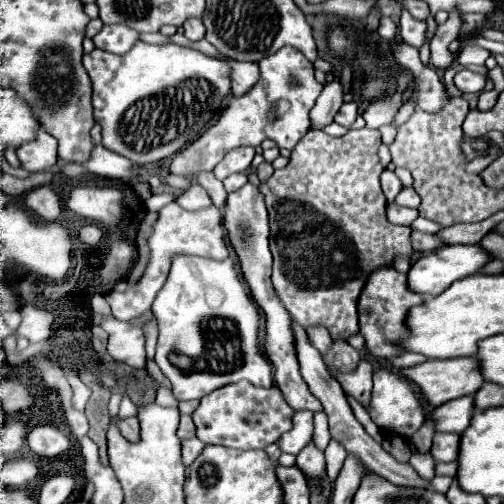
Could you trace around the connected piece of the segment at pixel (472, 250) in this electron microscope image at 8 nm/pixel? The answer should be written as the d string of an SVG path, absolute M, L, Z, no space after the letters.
M448 245L448 247L434 251L434 253L418 257L416 263L412 263L412 267L408 271L408 283L410 283L412 291L436 297L442 291L446 291L454 281L464 279L464 277L474 275L474 273L480 273L482 267L492 259L494 257L480 245Z

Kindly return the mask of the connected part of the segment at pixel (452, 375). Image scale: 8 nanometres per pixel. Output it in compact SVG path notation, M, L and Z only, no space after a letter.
M476 357L432 359L432 361L426 361L422 365L408 367L402 373L404 373L404 377L414 381L422 389L422 393L428 399L428 403L434 405L434 407L440 407L442 403L458 399L458 397L464 397L464 395L474 395L482 387L482 383L484 383L484 375L480 371L480 361Z

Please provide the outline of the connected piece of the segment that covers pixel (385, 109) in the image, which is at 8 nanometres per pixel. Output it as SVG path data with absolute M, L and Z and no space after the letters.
M392 93L388 97L372 101L362 115L366 119L366 127L368 129L378 129L382 125L390 125L394 115L398 113L400 105L402 105L402 97L398 93Z

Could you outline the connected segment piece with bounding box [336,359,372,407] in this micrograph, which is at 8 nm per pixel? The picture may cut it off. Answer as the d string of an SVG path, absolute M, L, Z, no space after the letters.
M362 359L354 371L340 373L336 379L348 395L356 397L364 407L368 405L372 393L372 363L368 359Z

